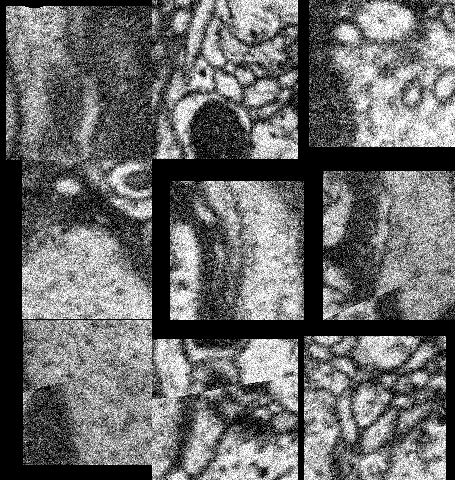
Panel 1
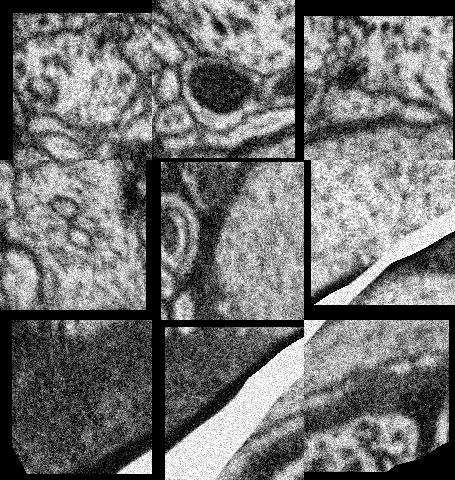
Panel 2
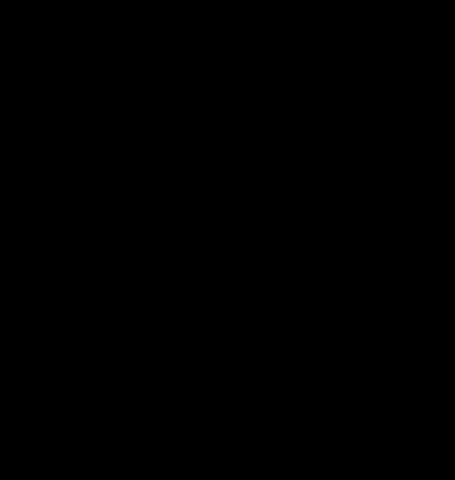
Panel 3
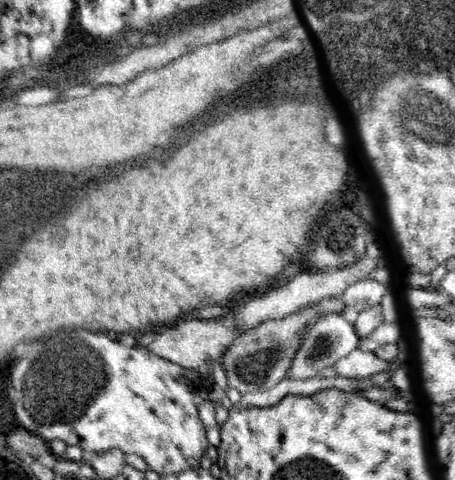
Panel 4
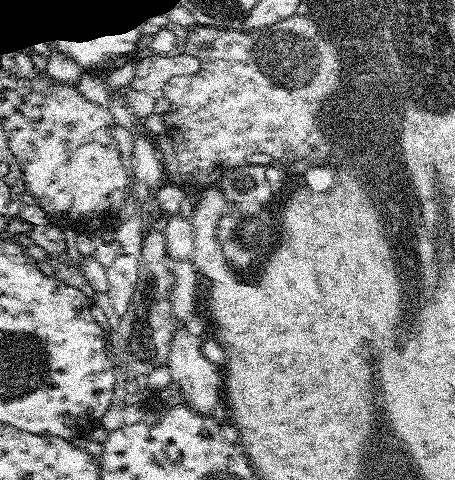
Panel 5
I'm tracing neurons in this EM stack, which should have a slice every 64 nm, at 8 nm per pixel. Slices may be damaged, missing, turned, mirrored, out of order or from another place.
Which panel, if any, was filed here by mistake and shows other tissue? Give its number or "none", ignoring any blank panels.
none

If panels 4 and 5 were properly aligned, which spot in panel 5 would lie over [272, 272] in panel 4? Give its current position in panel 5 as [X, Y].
[216, 295]

